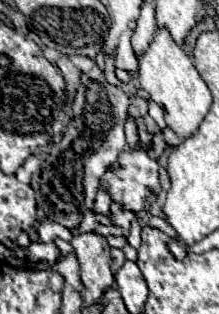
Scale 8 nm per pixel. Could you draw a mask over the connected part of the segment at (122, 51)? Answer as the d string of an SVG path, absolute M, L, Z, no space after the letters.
M132 28L124 30L124 34L120 36L120 44L116 48L116 66L122 70L136 70L138 66L138 60L130 46L130 36L132 36Z

